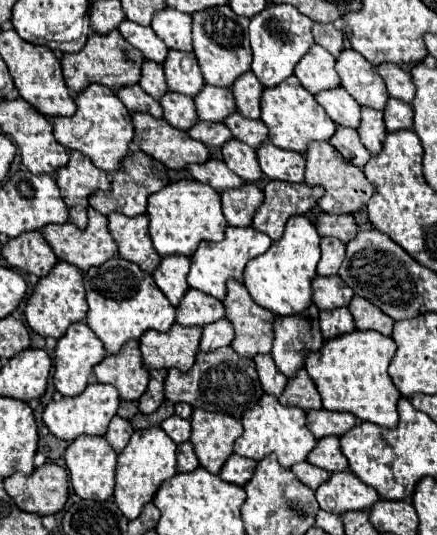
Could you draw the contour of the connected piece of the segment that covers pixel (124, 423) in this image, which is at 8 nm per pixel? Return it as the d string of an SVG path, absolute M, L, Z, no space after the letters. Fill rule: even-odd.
M115 416L111 420L111 426L107 428L107 434L105 434L105 440L113 446L113 450L121 452L125 448L125 444L129 442L129 436L133 434L133 428L129 424L129 420L121 418L121 416Z

